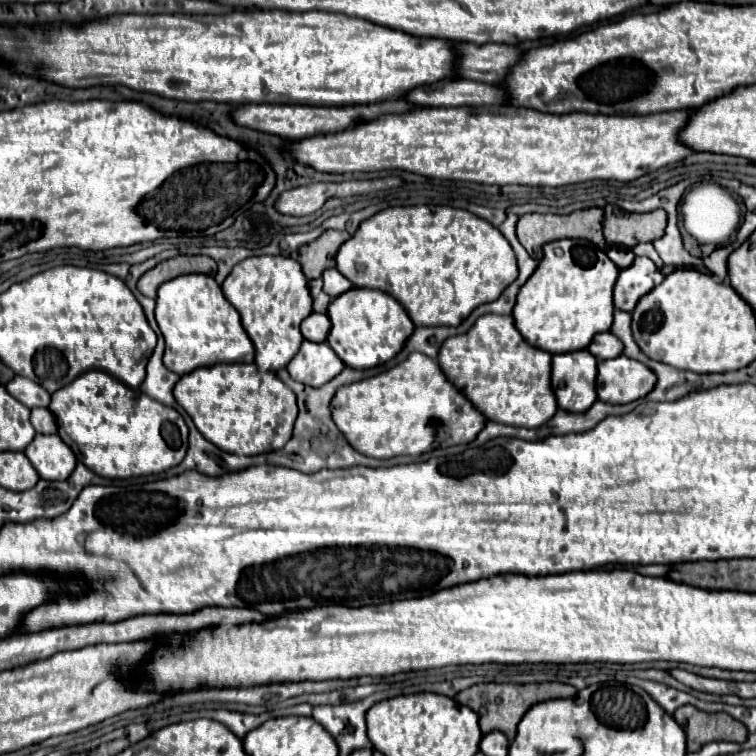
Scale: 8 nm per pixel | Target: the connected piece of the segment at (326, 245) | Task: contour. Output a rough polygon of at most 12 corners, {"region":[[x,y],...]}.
{"region":[[324,231],[302,245],[298,261],[306,279],[336,267],[348,231]]}

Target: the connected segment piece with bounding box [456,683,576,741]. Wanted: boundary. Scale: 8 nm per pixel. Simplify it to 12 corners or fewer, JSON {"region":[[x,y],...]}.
{"region":[[482,683],[456,695],[482,733],[510,741],[540,701],[576,695],[564,683]]}

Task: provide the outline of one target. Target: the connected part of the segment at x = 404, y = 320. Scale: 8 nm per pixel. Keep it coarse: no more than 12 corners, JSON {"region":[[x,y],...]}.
{"region":[[376,289],[328,307],[328,345],[352,369],[390,361],[414,331]]}

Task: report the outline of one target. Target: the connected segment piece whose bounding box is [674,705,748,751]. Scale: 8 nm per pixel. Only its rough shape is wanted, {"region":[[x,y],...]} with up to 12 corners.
{"region":[[692,705],[674,719],[688,735],[688,751],[712,741],[744,743],[746,727],[728,713]]}

